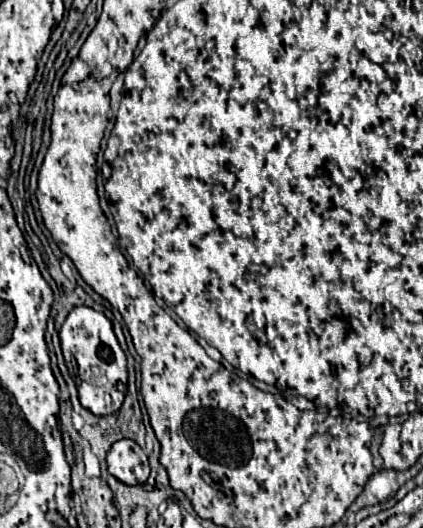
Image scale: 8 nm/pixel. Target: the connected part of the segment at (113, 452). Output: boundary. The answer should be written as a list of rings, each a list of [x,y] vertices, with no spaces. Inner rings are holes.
[[[121,439],[107,453],[107,467],[113,477],[125,485],[141,485],[149,477],[149,461],[145,451],[131,439]]]

